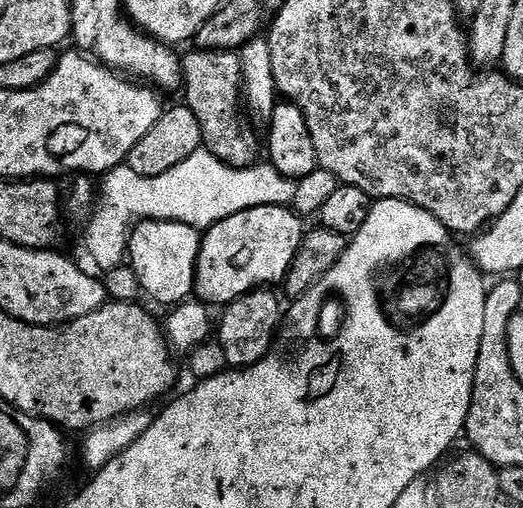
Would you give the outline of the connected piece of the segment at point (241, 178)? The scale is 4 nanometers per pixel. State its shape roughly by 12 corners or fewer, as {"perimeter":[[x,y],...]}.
{"perimeter":[[205,149],[160,177],[105,172],[84,227],[102,273],[127,262],[143,219],[205,229],[293,204],[269,161],[229,167]]}

